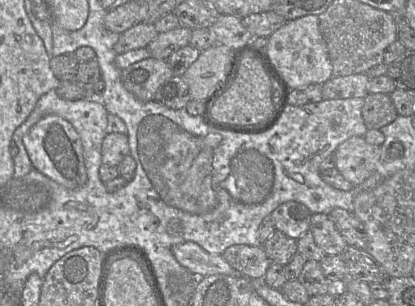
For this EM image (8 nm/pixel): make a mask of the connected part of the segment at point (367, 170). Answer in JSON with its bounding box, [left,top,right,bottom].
[335,136,380,186]

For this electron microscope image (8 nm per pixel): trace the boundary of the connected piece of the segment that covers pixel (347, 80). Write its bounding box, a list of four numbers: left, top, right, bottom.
[322,73,370,100]

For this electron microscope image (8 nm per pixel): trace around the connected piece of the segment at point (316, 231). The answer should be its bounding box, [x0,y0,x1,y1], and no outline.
[310,214,348,255]

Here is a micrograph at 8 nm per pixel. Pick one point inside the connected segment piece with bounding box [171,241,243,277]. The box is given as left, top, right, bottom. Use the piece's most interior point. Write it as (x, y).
(200, 263)

